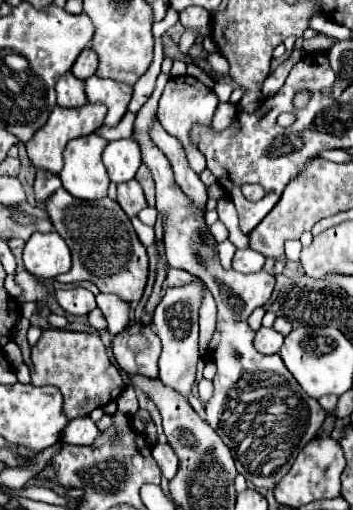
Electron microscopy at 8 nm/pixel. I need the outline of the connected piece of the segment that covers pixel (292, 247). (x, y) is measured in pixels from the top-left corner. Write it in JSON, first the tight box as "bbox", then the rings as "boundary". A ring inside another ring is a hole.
{"bbox":[284,240,302,261],"boundary":[[[289,240],[285,242],[284,252],[288,260],[291,261],[299,260],[301,250],[302,250],[302,245],[299,240]]]}

